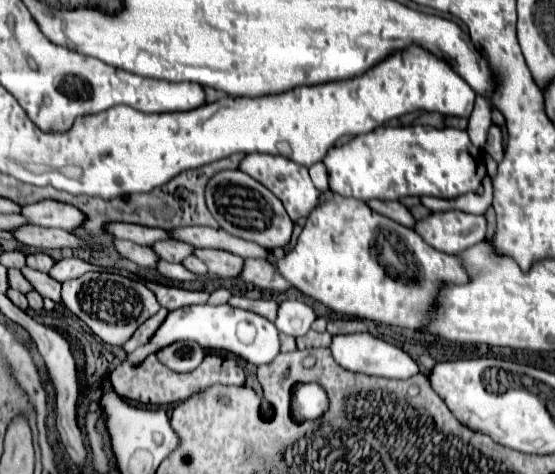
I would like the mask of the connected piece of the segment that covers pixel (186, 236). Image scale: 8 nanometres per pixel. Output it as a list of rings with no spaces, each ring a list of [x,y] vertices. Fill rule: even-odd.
[[[182,226],[170,230],[172,240],[186,242],[194,248],[218,248],[218,250],[228,250],[232,254],[238,254],[242,258],[266,258],[268,250],[262,246],[242,240],[238,236],[232,236],[224,230],[208,228],[208,226]]]

